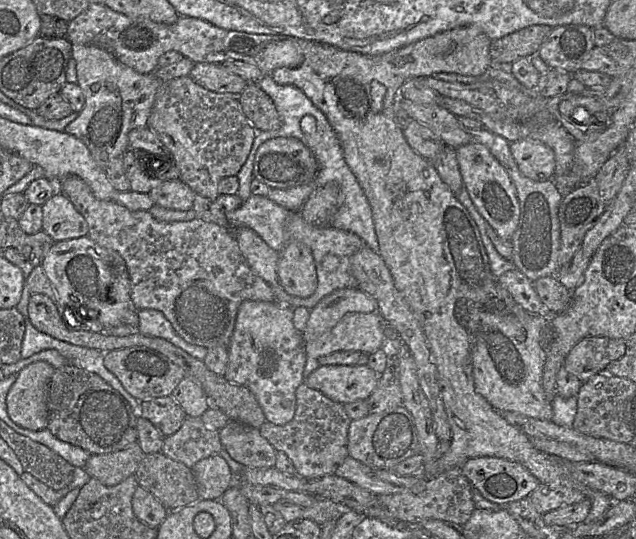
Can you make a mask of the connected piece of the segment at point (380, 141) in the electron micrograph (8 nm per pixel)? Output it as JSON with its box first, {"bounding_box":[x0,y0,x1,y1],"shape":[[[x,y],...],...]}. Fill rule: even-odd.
{"bounding_box":[270,25,615,523],"shape":[[[473,25],[461,26],[452,28],[449,30],[441,31],[426,38],[420,39],[403,47],[381,53],[381,54],[361,54],[352,51],[346,51],[334,47],[329,44],[314,44],[309,48],[308,55],[305,56],[303,62],[295,68],[281,67],[273,70],[270,75],[272,79],[279,85],[293,85],[304,92],[304,94],[312,101],[312,103],[321,110],[330,125],[338,136],[342,149],[344,159],[357,178],[361,188],[363,189],[367,200],[371,206],[373,221],[375,225],[375,231],[378,238],[379,250],[378,253],[384,260],[388,267],[394,284],[397,290],[401,293],[407,305],[417,318],[421,329],[426,338],[433,362],[436,366],[437,381],[440,389],[440,396],[443,402],[443,406],[447,415],[449,425],[451,427],[452,438],[450,441],[450,448],[443,453],[436,462],[436,474],[445,472],[455,467],[460,467],[463,463],[471,458],[476,457],[498,457],[509,461],[517,462],[523,465],[532,475],[534,475],[540,484],[543,485],[563,485],[565,487],[582,492],[585,498],[589,498],[591,501],[591,510],[586,517],[584,523],[592,523],[597,521],[602,515],[613,505],[615,502],[611,497],[598,491],[592,490],[587,486],[577,482],[568,471],[567,460],[556,456],[549,455],[537,450],[530,438],[523,432],[519,431],[515,427],[511,426],[506,420],[504,420],[487,400],[481,396],[475,389],[473,381],[473,346],[474,337],[476,332],[479,330],[481,321],[481,313],[483,312],[494,312],[496,315],[507,315],[511,312],[505,311],[506,304],[504,300],[500,300],[497,295],[497,278],[495,278],[490,271],[490,263],[482,243],[479,229],[467,211],[467,209],[457,200],[455,194],[449,189],[449,187],[441,180],[437,170],[431,164],[431,162],[417,152],[415,152],[408,142],[406,141],[403,130],[398,127],[395,122],[395,111],[397,107],[397,101],[399,100],[399,89],[409,79],[412,78],[426,78],[436,73],[456,73],[467,76],[479,76],[486,72],[486,70],[492,66],[492,59],[490,57],[490,44],[491,40],[489,37],[478,27]]]}

